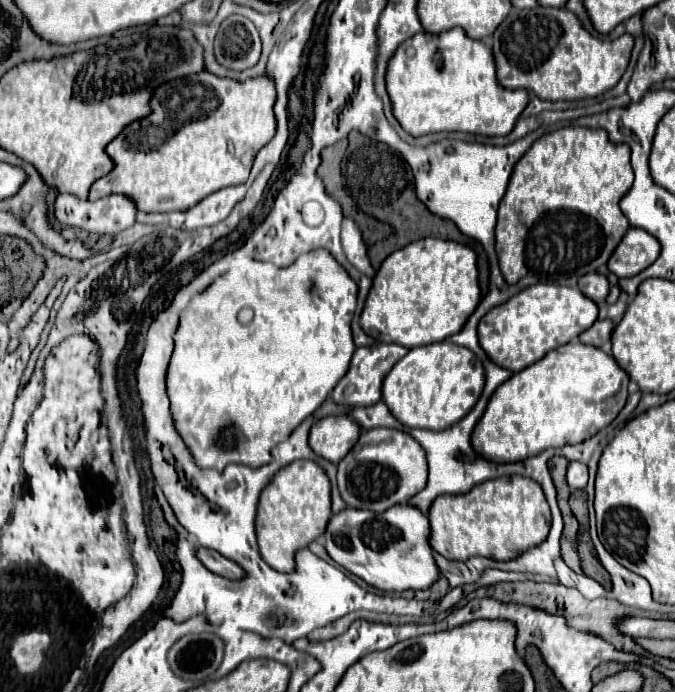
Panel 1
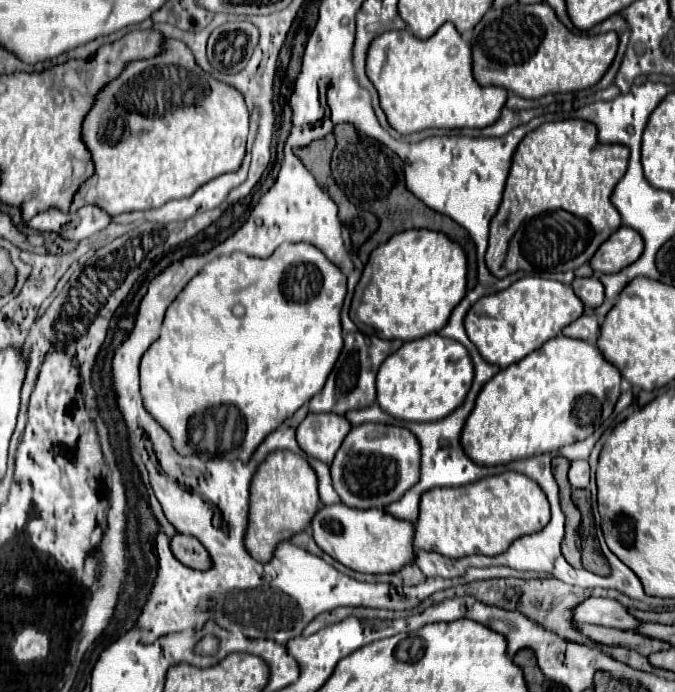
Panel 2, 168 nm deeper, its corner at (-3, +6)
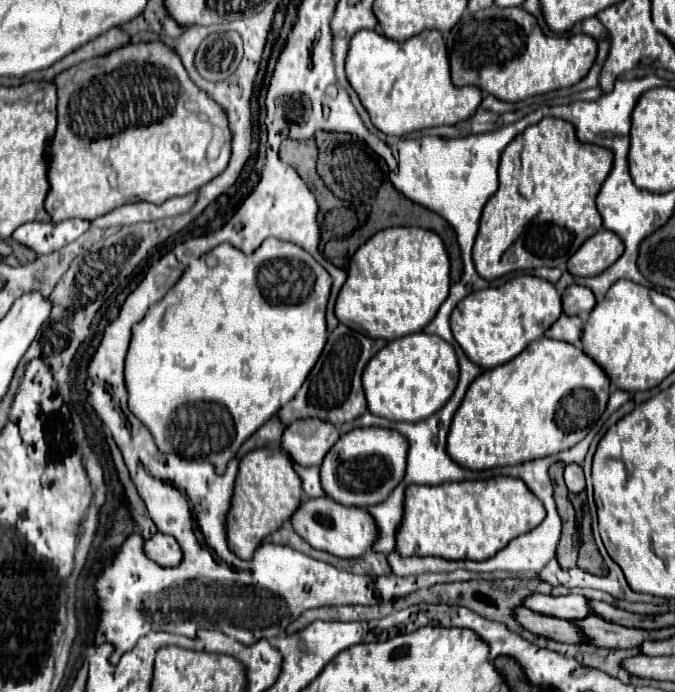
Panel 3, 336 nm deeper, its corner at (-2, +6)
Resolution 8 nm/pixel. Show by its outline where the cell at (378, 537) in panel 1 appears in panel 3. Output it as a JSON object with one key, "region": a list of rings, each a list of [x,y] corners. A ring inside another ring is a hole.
{"region":[[[315,497],[315,499],[303,499],[295,513],[291,515],[291,525],[297,535],[301,535],[311,547],[333,553],[343,559],[361,557],[373,541],[377,539],[377,527],[371,519],[371,515],[365,509],[359,507],[345,507],[337,501],[331,501],[329,497]]]}

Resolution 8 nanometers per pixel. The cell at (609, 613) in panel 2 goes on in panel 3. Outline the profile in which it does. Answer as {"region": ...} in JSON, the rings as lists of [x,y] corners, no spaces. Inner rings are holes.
{"region":[[[531,595],[527,597],[527,601],[523,601],[523,607],[535,611],[535,613],[543,613],[543,615],[551,615],[551,617],[559,617],[559,619],[583,619],[587,615],[591,615],[589,607],[587,607],[587,599],[583,595],[565,595],[565,597],[553,597],[553,595]]]}

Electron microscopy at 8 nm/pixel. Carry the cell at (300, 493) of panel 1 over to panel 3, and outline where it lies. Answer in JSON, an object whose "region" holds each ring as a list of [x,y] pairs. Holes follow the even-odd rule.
{"region":[[[261,447],[249,451],[241,463],[233,487],[231,509],[227,513],[227,543],[239,559],[251,559],[259,541],[277,531],[301,501],[301,479],[293,471],[289,457],[281,449]]]}

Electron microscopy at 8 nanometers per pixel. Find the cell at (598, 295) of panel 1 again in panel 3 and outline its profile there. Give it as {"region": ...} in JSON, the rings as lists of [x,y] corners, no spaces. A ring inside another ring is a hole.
{"region":[[[569,285],[561,293],[563,301],[563,313],[565,315],[579,315],[579,313],[589,313],[595,307],[595,295],[587,287],[579,285]]]}

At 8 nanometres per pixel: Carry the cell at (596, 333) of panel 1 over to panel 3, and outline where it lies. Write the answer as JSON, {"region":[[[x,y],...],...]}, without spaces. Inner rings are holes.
{"region":[[[561,315],[559,321],[555,321],[555,325],[551,325],[551,329],[545,331],[545,337],[565,341],[565,343],[571,343],[571,345],[579,345],[581,329],[583,329],[583,321],[579,317]]]}

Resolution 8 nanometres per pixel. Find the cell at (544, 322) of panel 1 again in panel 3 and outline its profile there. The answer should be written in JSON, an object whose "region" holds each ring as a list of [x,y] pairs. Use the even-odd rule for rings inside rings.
{"region":[[[517,275],[501,287],[469,293],[451,313],[451,333],[465,355],[481,369],[503,365],[517,357],[531,341],[541,337],[561,315],[561,295],[555,287],[533,275]]]}

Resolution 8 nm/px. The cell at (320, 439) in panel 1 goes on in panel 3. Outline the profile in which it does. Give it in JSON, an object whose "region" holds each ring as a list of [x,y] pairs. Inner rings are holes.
{"region":[[[321,419],[293,421],[281,437],[281,447],[291,455],[297,465],[321,465],[325,453],[339,439],[335,425]]]}

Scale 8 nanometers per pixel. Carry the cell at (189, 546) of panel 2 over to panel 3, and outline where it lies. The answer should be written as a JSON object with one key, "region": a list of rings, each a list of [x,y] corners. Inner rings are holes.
{"region":[[[155,533],[151,539],[145,541],[143,549],[145,549],[145,555],[161,567],[171,567],[181,563],[181,549],[177,541],[169,535]]]}

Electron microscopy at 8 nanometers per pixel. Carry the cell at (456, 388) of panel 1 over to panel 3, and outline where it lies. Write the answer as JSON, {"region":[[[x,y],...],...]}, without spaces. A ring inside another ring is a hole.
{"region":[[[413,333],[389,341],[363,371],[363,391],[367,409],[389,421],[421,421],[445,405],[457,383],[457,357],[449,343],[435,335]]]}

